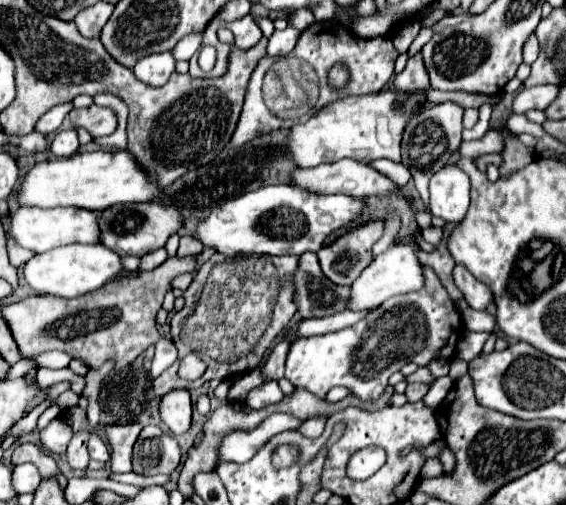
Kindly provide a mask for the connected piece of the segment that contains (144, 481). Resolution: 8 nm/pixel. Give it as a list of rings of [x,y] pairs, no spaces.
[[[128,473],[128,475],[110,475],[110,479],[114,481],[120,481],[120,483],[130,484],[135,486],[147,487],[150,485],[162,485],[164,486],[167,482],[170,481],[169,475],[154,475],[154,476],[145,476],[145,475],[136,475],[136,473]]]

